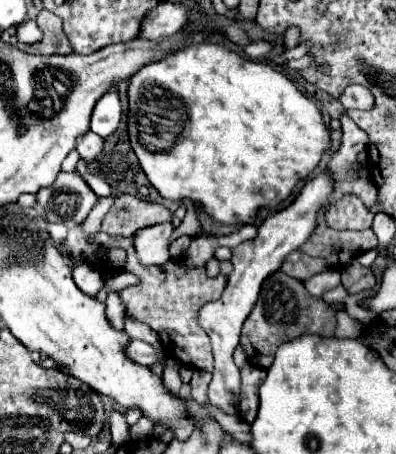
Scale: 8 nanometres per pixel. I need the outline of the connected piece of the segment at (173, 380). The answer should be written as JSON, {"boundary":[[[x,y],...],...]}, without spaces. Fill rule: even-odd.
{"boundary":[[[170,357],[170,359],[166,361],[164,375],[162,375],[164,385],[166,385],[174,395],[178,395],[178,389],[180,389],[180,385],[182,385],[180,375],[178,375],[178,369],[180,369],[180,361],[178,361],[178,359],[174,359],[174,357]]]}

